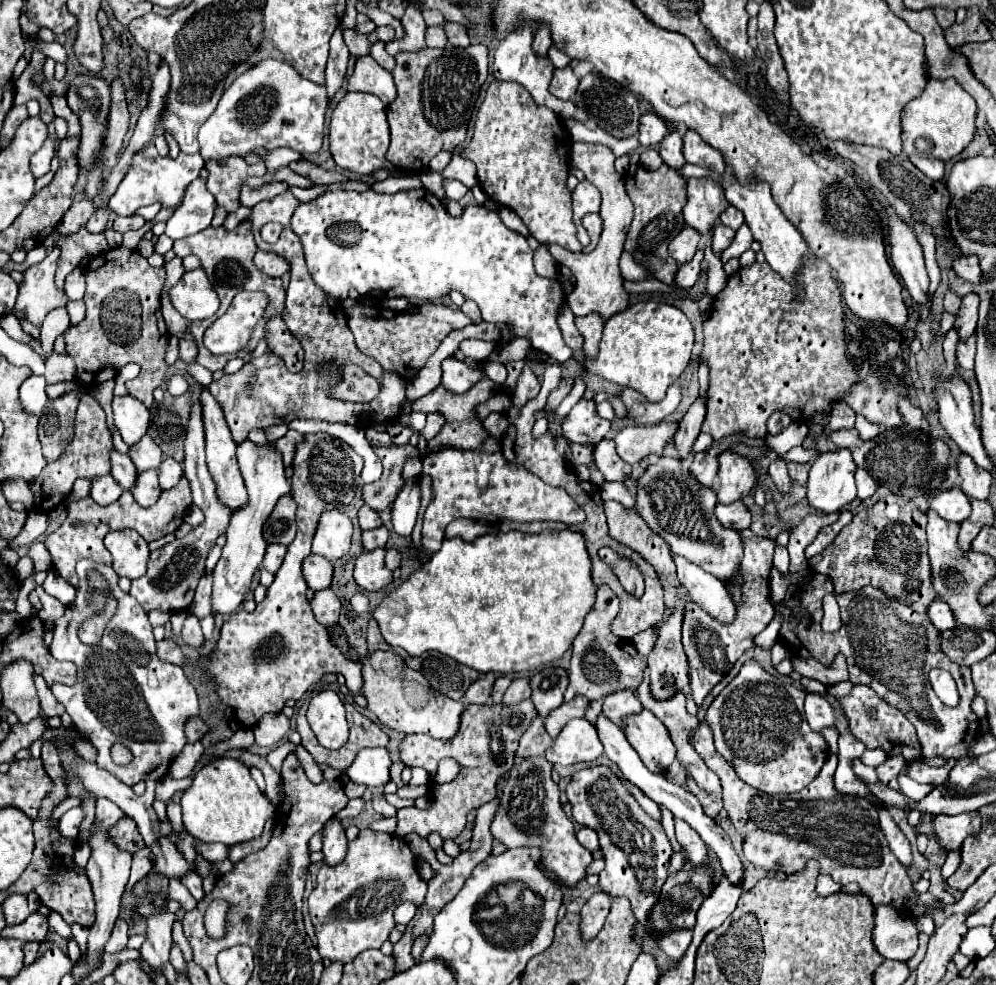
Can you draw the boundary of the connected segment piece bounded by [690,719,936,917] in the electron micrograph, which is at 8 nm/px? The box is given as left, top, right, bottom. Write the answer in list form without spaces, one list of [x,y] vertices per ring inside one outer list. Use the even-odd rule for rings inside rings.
[[[702,719],[690,733],[690,745],[694,747],[694,751],[704,759],[704,763],[708,765],[710,771],[714,771],[720,781],[722,781],[722,791],[724,791],[724,809],[730,815],[730,821],[734,823],[736,831],[740,831],[746,841],[744,841],[744,855],[750,863],[762,867],[762,869],[774,869],[772,865],[784,865],[784,873],[794,873],[798,869],[802,869],[806,865],[808,859],[816,859],[820,863],[820,873],[822,875],[830,875],[834,881],[838,881],[840,885],[846,885],[850,881],[856,881],[862,889],[862,893],[866,893],[874,905],[894,905],[894,909],[898,909],[898,903],[902,903],[902,911],[910,917],[920,917],[920,911],[924,915],[930,917],[928,909],[924,905],[936,901],[936,897],[932,897],[930,893],[922,893],[916,895],[912,891],[912,879],[906,873],[906,867],[894,857],[894,853],[888,849],[886,839],[880,831],[878,825],[878,815],[876,815],[876,807],[872,803],[868,803],[862,797],[856,795],[842,795],[834,789],[832,777],[836,771],[836,763],[838,759],[832,755],[824,767],[822,773],[804,789],[800,789],[798,793],[788,793],[788,795],[768,795],[762,791],[756,791],[754,787],[746,785],[736,771],[728,765],[728,761],[724,757],[720,757],[720,753],[714,749],[714,741],[712,741],[712,729],[706,723],[706,719]]]

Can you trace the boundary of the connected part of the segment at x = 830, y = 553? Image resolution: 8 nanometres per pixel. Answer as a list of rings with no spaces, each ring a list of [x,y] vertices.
[[[888,495],[880,501],[876,501],[868,509],[860,509],[854,519],[838,533],[838,537],[810,559],[810,567],[818,573],[824,573],[832,579],[834,589],[838,593],[842,591],[856,591],[862,585],[874,585],[882,589],[888,597],[896,597],[898,601],[910,605],[914,611],[928,611],[928,605],[936,599],[936,591],[932,587],[932,571],[928,563],[928,541],[926,541],[926,515],[908,499],[900,499],[896,495]]]

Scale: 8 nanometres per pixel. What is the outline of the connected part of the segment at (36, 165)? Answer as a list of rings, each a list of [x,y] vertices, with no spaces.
[[[46,139],[44,145],[30,157],[30,169],[34,177],[42,177],[50,171],[50,161],[54,157],[54,141]]]

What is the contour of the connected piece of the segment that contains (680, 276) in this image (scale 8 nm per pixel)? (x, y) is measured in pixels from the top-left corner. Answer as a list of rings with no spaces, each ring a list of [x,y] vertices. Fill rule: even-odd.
[[[700,249],[700,251],[696,251],[692,261],[680,265],[678,273],[676,273],[676,279],[674,279],[674,285],[680,287],[680,289],[690,289],[696,283],[698,275],[700,275],[700,263],[702,263],[702,259],[704,259],[704,251]]]

